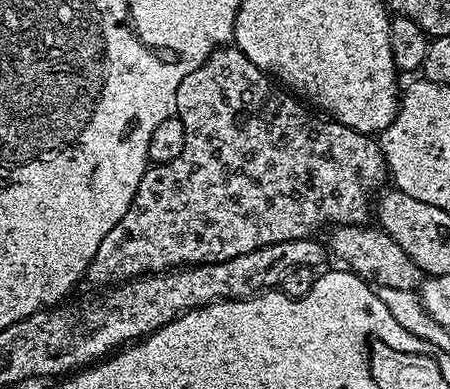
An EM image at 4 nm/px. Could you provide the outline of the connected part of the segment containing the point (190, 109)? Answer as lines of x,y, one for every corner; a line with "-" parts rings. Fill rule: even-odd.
234,45
218,47
201,66
193,69
193,73
189,73
189,77
185,77
185,81
181,81
181,85
177,85
175,115
181,121
181,125
185,125
185,145
181,148
181,154
173,157
173,161
168,163
148,166
147,172
141,177
141,185
137,185
137,193
125,217
121,217
121,221
117,221
117,225
113,225
113,229
105,233
105,238
97,249
97,257
93,257
89,265
86,278
92,279
95,283
103,283
99,285
114,285
122,283
125,279
133,279
137,275
170,271
172,267
192,267
198,263
229,261
233,257
241,257
241,253
249,253
265,245
314,236
316,234
314,231
318,227
326,228
328,225
345,223
366,224
370,220
367,218
370,215
372,218
373,215
373,196
384,186
382,183
386,184
389,179
387,162
383,150
379,148
378,138
349,129
344,123
337,123
330,117
318,119
317,116
310,115
306,109
308,110
294,94
288,93
282,86
277,85
272,76
257,65
253,65
253,61
249,61
249,57
245,57
245,53
238,47

